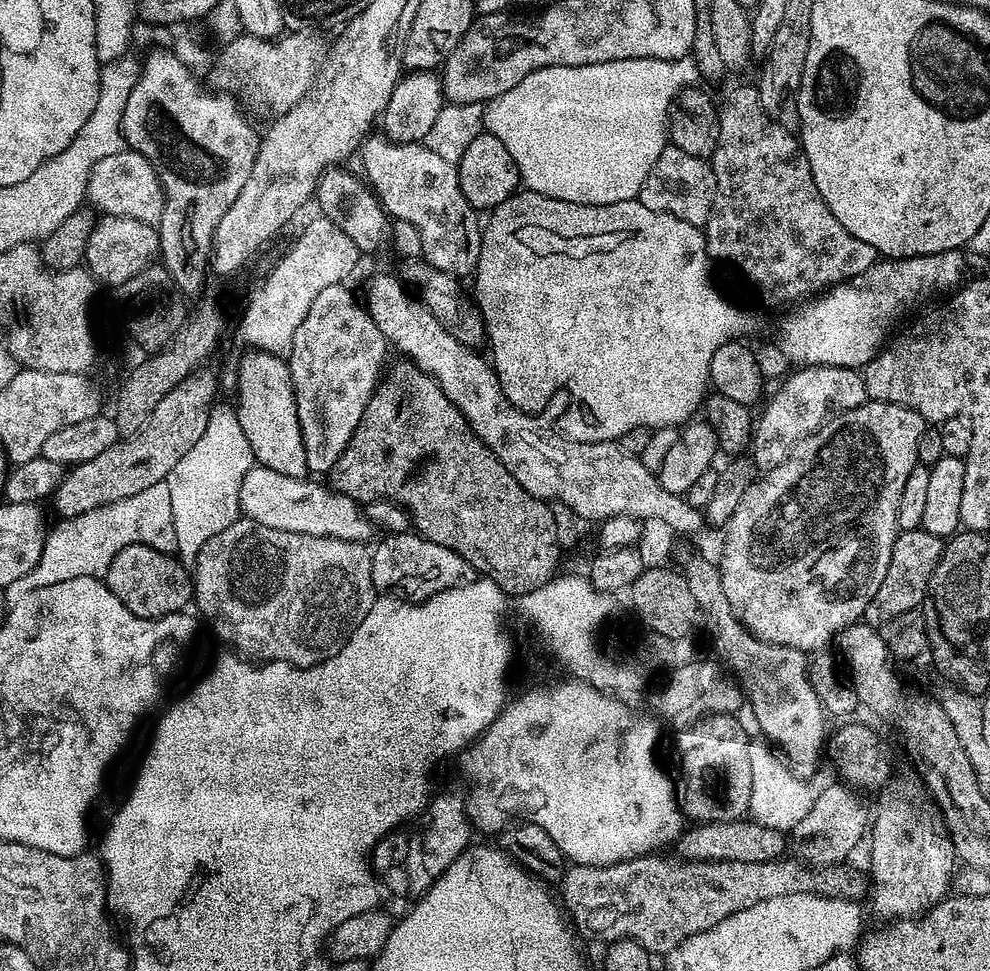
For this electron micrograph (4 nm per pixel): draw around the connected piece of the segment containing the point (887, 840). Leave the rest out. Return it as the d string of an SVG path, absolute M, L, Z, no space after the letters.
M897 775L879 793L880 801L876 804L876 814L870 820L870 840L872 836L872 876L870 872L870 896L872 892L872 908L881 916L881 921L891 922L901 918L919 916L949 895L948 883L953 883L952 867L958 864L953 855L952 840L948 836L948 828L939 808L926 795L926 789L915 775Z

